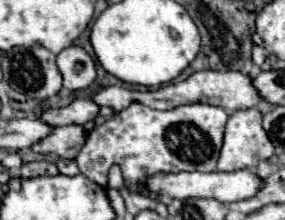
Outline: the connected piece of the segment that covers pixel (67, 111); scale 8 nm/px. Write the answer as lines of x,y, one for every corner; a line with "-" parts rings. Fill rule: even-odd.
74,100
72,104
58,108
58,110
48,110
42,114
42,120
50,126
68,126
68,124
86,124
88,120
94,120
100,112
100,106
94,100

